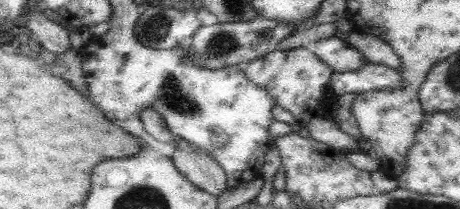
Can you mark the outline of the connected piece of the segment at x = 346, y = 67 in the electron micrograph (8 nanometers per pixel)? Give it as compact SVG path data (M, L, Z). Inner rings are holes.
M337 37L319 40L313 48L313 53L333 74L357 71L366 62L357 49L349 47L345 41Z

